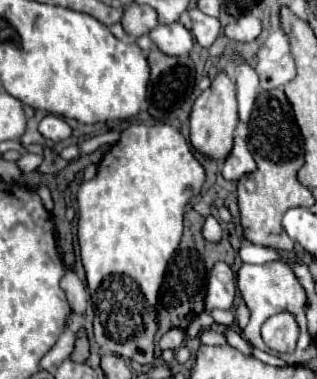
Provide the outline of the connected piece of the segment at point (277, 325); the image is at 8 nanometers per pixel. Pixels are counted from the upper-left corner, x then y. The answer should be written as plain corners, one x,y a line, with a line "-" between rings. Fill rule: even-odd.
274,314
262,326
262,338
270,348
284,348
284,352
292,352
298,340
298,326
292,314

